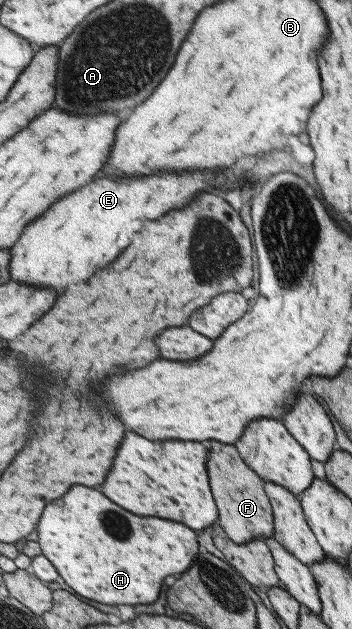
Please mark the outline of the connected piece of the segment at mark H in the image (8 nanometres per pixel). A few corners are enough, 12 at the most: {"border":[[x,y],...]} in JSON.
{"border":[[75,485],[45,557],[79,595],[155,603],[199,553],[191,527]]}

